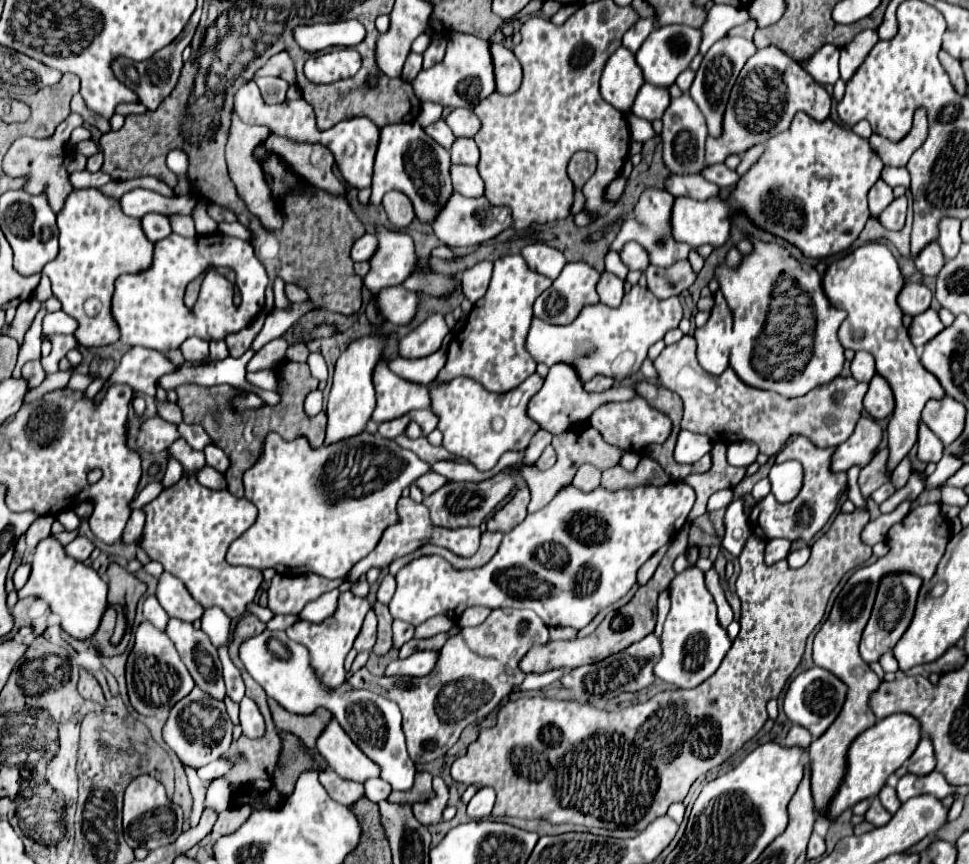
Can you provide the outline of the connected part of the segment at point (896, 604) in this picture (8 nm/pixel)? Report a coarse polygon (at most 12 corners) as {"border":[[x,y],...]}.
{"border":[[883,577],[859,653],[891,651],[913,619],[923,581]]}

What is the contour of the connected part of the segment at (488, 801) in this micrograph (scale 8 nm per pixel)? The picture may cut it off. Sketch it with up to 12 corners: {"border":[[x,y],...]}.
{"border":[[479,789],[467,805],[471,819],[491,815],[495,791]]}

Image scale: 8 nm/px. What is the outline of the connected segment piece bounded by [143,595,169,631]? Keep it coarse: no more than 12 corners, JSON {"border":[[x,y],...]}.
{"border":[[155,595],[143,601],[143,617],[149,619],[159,631],[165,629],[165,611]]}

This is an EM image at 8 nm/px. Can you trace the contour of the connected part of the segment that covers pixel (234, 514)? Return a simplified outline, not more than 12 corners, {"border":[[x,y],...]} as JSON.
{"border":[[183,477],[147,503],[141,547],[203,607],[239,619],[263,575],[225,551],[257,511]]}

